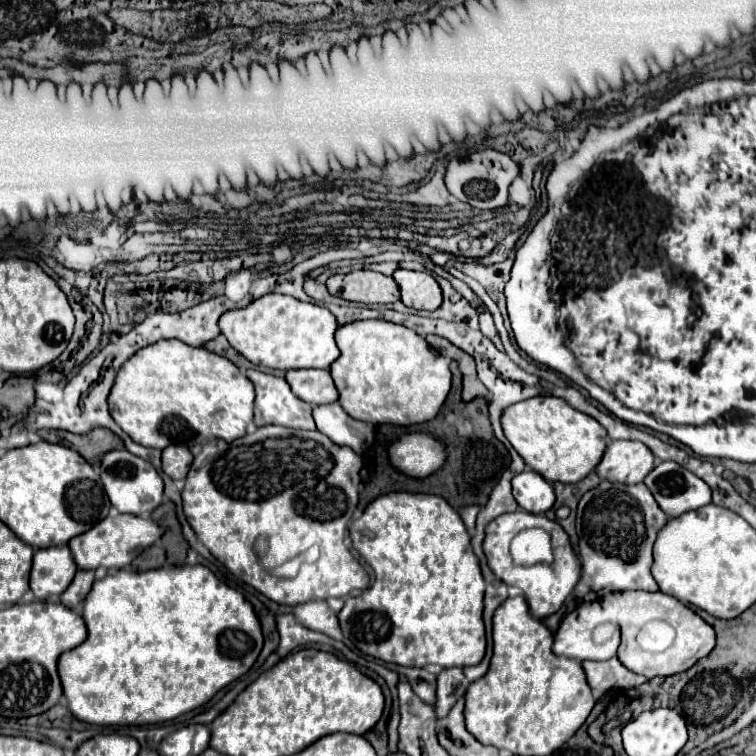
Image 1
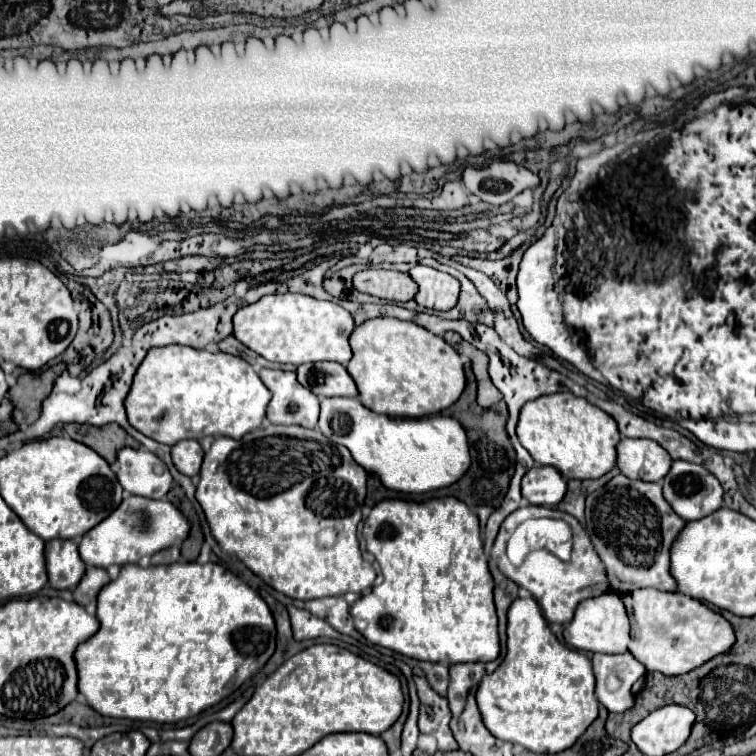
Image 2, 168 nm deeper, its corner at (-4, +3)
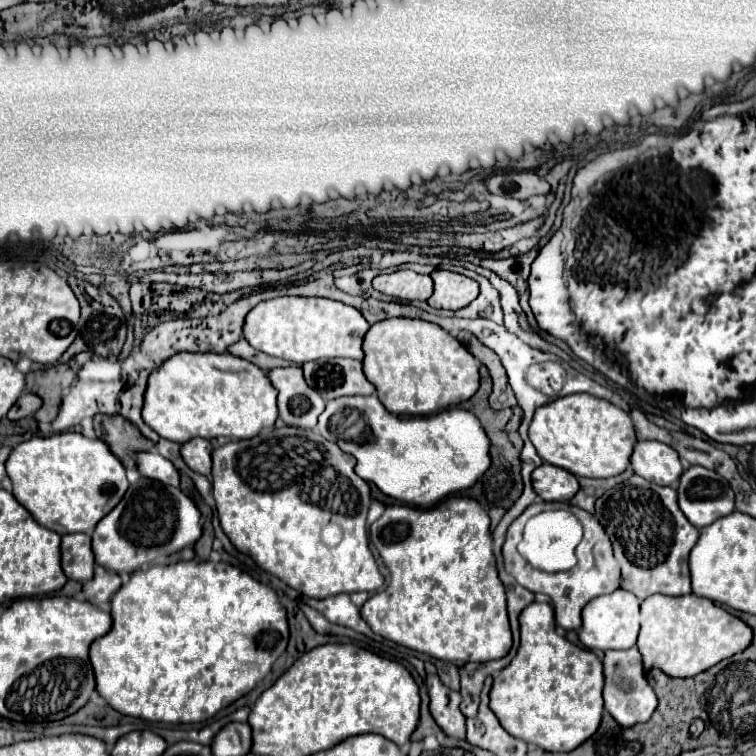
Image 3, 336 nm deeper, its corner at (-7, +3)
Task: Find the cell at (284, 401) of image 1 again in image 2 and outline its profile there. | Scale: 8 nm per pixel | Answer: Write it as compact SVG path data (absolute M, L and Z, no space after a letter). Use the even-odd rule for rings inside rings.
M263 368L259 370L259 378L271 392L271 402L267 406L267 420L271 424L317 426L319 398L297 382L295 372Z

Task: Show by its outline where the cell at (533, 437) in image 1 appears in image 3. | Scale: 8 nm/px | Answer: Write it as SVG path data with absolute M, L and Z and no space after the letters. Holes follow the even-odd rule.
M570 394L540 406L530 424L530 440L544 462L586 478L612 478L622 474L638 442L630 414L590 394Z

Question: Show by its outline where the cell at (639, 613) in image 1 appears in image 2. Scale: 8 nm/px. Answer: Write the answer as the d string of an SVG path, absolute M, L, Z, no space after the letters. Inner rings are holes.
M639 588L619 596L631 614L629 652L647 668L647 672L661 672L667 676L687 674L713 656L727 652L735 642L733 628L721 614L681 592Z

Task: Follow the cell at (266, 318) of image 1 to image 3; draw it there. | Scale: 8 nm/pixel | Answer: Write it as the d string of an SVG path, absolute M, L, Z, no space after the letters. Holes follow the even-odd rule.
M282 296L274 300L260 302L246 316L244 338L260 352L284 358L296 364L304 364L318 358L356 358L362 360L362 340L368 332L370 324L360 314L360 310L346 306L328 298L298 298L298 296Z

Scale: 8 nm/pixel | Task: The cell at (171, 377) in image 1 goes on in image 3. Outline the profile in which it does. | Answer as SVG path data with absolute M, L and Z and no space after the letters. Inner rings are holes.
M180 352L168 358L158 372L152 372L148 378L148 392L144 396L142 416L144 422L162 438L172 442L188 442L192 438L216 438L216 436L232 436L238 440L254 438L262 428L274 426L278 418L276 408L276 388L268 380L266 372L262 372L256 364L236 358L230 352L224 354L194 354L194 352Z

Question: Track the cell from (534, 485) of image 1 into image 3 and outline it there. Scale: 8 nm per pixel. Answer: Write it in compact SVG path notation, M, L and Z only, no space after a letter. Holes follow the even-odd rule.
M542 464L532 472L532 484L536 494L546 502L568 502L580 488L578 478L558 466Z

